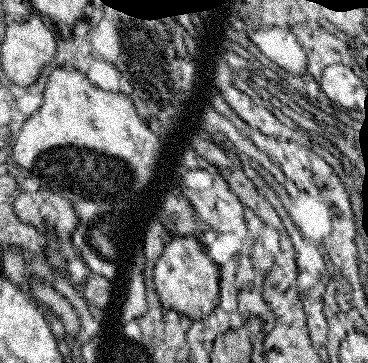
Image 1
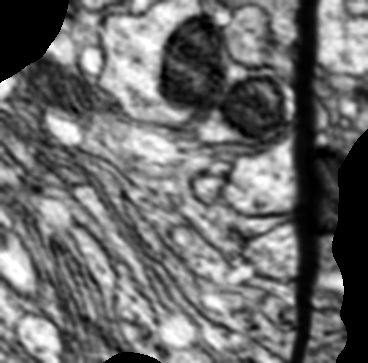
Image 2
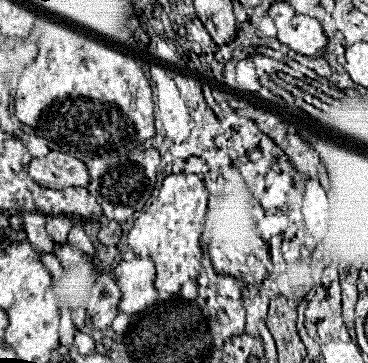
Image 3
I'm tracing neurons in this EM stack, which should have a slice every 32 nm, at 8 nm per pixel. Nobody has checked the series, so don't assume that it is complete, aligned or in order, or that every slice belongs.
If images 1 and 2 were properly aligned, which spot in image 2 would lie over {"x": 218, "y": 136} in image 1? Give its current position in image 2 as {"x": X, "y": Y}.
{"x": 127, "y": 232}

